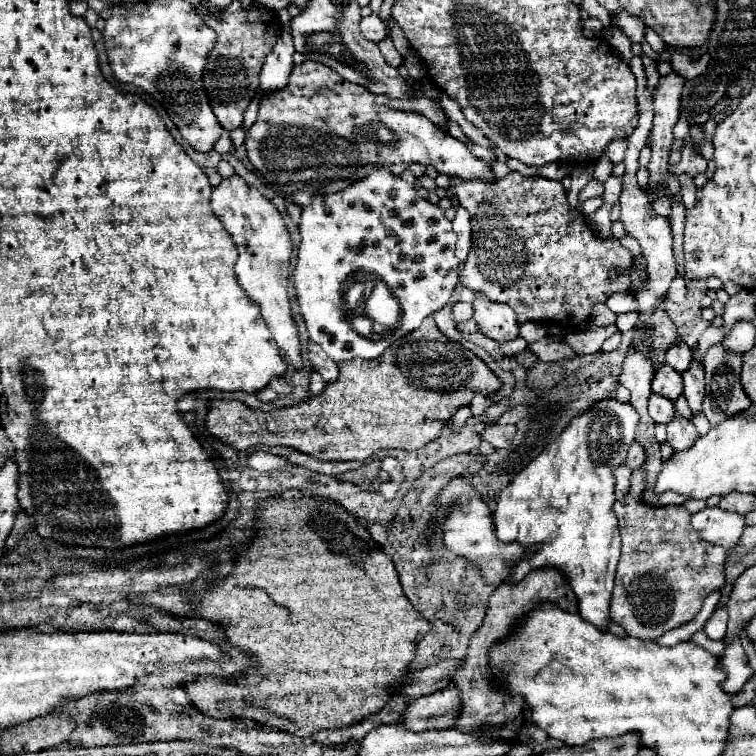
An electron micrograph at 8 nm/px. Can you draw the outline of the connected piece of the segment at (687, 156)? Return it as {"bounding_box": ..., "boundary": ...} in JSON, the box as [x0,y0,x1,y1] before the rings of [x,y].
{"bounding_box":[674,139,706,175],"boundary":[[[684,139],[684,147],[682,151],[682,161],[674,167],[674,173],[690,173],[690,175],[698,175],[702,171],[706,171],[706,159],[692,147],[690,139]]]}

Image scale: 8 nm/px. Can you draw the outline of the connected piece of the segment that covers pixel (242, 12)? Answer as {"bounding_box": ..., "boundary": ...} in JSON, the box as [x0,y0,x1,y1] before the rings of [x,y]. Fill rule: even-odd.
{"bounding_box":[196,3,280,131],"boundary":[[[206,3],[196,7],[198,15],[204,19],[208,27],[212,27],[218,35],[214,49],[208,53],[206,69],[202,75],[206,95],[214,115],[226,131],[234,131],[242,125],[242,115],[248,101],[254,97],[258,89],[258,75],[264,65],[266,53],[274,47],[274,41],[280,31],[280,19],[268,7],[254,3],[250,9],[242,9],[240,3],[232,3],[228,9],[222,9],[218,15],[206,9]]]}

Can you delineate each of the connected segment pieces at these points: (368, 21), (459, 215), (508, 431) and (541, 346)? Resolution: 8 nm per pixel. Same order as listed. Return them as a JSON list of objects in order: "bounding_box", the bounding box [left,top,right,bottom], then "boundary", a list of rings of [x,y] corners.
[{"bounding_box":[360,15,386,43],"boundary":[[[368,15],[368,17],[362,17],[360,21],[360,31],[366,39],[378,43],[382,41],[382,37],[386,37],[386,25],[382,23],[382,19],[378,15]]]},{"bounding_box":[452,205,472,265],"boundary":[[[460,205],[456,209],[456,217],[452,221],[454,225],[454,233],[458,235],[458,243],[456,243],[456,257],[460,261],[460,265],[466,261],[468,249],[470,249],[470,237],[472,237],[472,227],[470,227],[470,215],[468,211]]]},{"bounding_box":[482,423,514,449],"boundary":[[[492,423],[486,425],[482,431],[482,439],[486,439],[488,443],[492,443],[496,449],[510,445],[512,437],[514,437],[514,425],[502,425],[502,423]]]},{"bounding_box":[528,337,576,361],"boundary":[[[544,337],[540,341],[528,343],[528,349],[540,359],[540,361],[560,361],[560,359],[568,359],[574,357],[576,353],[562,341],[554,341],[550,337]]]}]

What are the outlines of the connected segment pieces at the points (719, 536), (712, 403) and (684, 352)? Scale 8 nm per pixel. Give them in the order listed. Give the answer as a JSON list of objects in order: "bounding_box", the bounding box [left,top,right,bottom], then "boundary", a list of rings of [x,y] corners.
[{"bounding_box":[692,507,744,549],"boundary":[[[706,507],[692,515],[692,529],[708,543],[718,543],[724,549],[732,549],[744,529],[744,517],[738,513],[722,511],[720,507]]]},{"bounding_box":[704,343,752,425],"boundary":[[[716,343],[708,349],[704,357],[704,371],[706,371],[706,397],[704,397],[704,415],[712,425],[722,421],[722,417],[732,417],[734,413],[740,413],[746,409],[752,401],[746,395],[742,383],[740,383],[740,369],[742,369],[742,353],[726,351],[722,343]]]},{"bounding_box":[666,341,692,373],"boundary":[[[676,341],[668,351],[666,351],[666,363],[674,367],[678,373],[686,371],[692,361],[692,349],[684,341]]]}]

